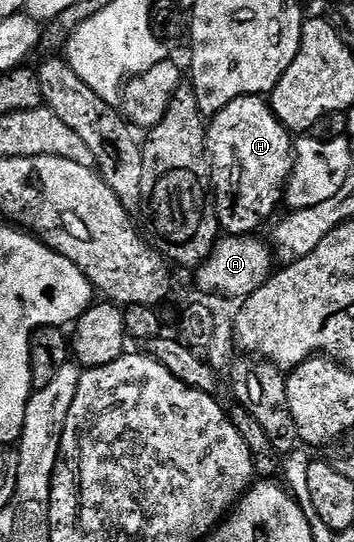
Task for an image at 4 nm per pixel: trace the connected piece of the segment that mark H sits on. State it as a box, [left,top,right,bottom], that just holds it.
[207,95,293,237]

